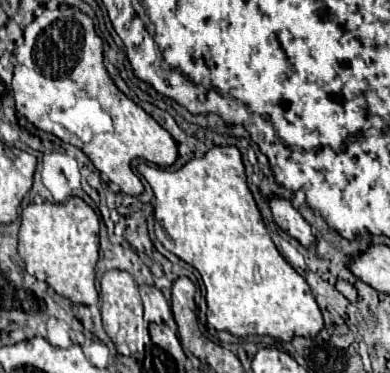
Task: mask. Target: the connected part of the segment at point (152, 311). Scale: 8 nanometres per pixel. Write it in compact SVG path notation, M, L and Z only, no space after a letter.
M142 285L140 287L140 297L144 307L144 319L150 323L168 323L174 327L174 317L172 309L166 297L162 295L160 289L154 285Z

